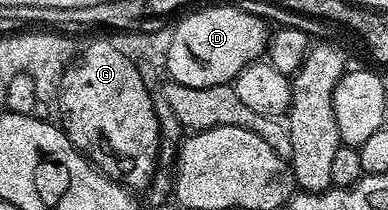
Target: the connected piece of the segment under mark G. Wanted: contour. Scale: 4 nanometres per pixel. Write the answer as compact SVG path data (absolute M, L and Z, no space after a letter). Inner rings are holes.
M112 40L106 42L88 42L85 45L80 62L69 70L68 76L60 80L58 107L64 135L83 152L88 161L93 162L108 177L120 182L133 192L143 191L152 183L156 171L156 157L160 155L160 125L150 104L150 92L142 84L139 65L131 62L115 48Z

